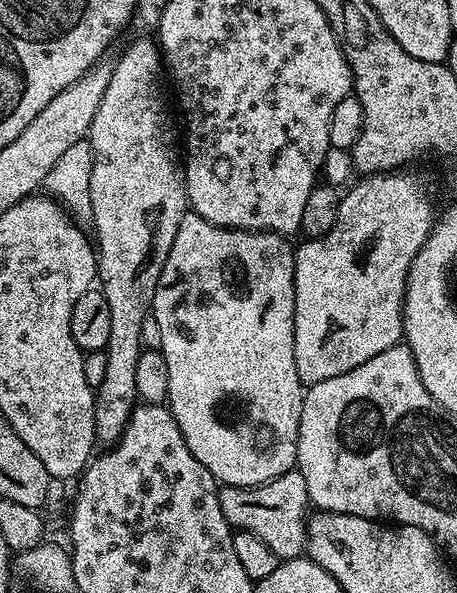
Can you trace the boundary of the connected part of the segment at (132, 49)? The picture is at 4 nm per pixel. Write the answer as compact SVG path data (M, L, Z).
M140 37L132 41L124 49L124 54L112 65L110 87L106 87L106 95L102 95L102 103L98 103L98 111L94 111L94 123L88 128L86 138L92 147L92 170L90 171L90 207L92 215L90 224L96 228L94 233L94 245L98 250L98 277L102 282L102 288L106 295L106 303L110 303L110 343L106 350L106 379L96 390L96 410L94 411L94 423L96 424L97 442L115 443L119 441L126 423L130 419L133 409L138 404L135 375L138 373L138 361L142 350L145 348L142 339L142 327L152 311L154 303L154 291L158 287L158 279L162 275L162 267L166 267L166 255L170 255L170 247L174 247L174 235L178 235L178 223L182 223L185 213L189 212L188 189L184 186L184 166L182 164L182 153L178 148L178 129L172 126L172 117L168 114L168 105L164 102L164 93L160 90L160 73L162 77L162 54L157 42L148 37Z

